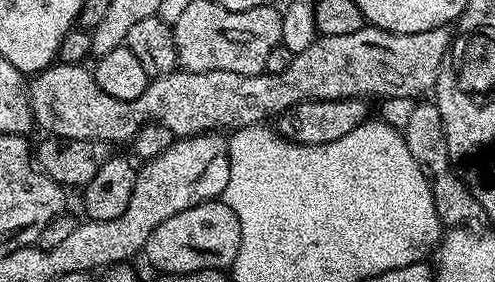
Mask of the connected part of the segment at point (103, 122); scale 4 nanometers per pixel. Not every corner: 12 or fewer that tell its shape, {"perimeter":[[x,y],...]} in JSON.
{"perimeter":[[452,33],[318,35],[278,76],[178,70],[139,98],[54,62],[28,81],[50,137],[132,141],[265,124],[304,100],[416,99]]}

